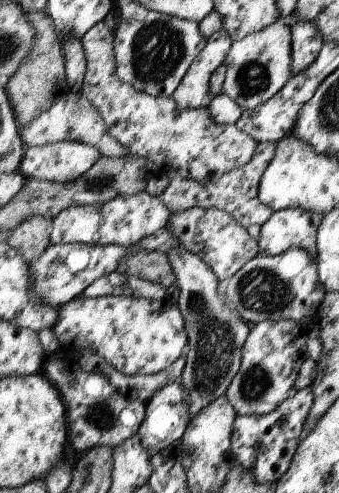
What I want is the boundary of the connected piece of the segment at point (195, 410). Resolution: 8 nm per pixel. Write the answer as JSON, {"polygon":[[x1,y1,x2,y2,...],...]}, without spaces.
{"polygon":[[175,246,166,255,174,269,180,296,178,306,187,323,189,344,187,345,186,364,179,377,180,384,187,390,190,402,190,419,197,416,204,408,225,395,231,380,237,375,242,363,242,349,253,326,241,317,233,317,229,308,217,295,219,279,197,254,183,246]]}

